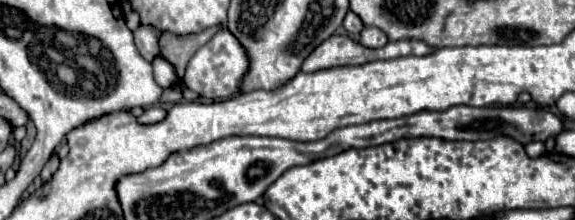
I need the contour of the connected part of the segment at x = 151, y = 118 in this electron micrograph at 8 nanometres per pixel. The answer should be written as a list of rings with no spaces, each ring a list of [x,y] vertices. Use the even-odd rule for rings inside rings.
[[[148,107],[148,109],[144,111],[144,115],[138,117],[138,122],[140,124],[154,124],[162,121],[164,117],[166,117],[166,111],[164,111],[162,107]]]

